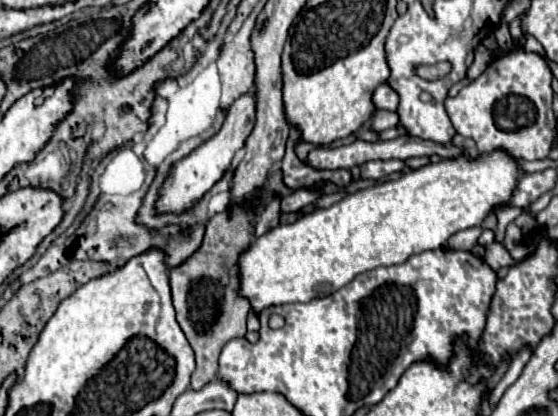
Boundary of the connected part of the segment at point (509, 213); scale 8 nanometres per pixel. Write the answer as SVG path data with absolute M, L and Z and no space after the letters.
M504 207L496 217L498 217L498 229L494 231L496 241L503 241L505 237L506 225L514 221L518 215L522 215L522 207Z

